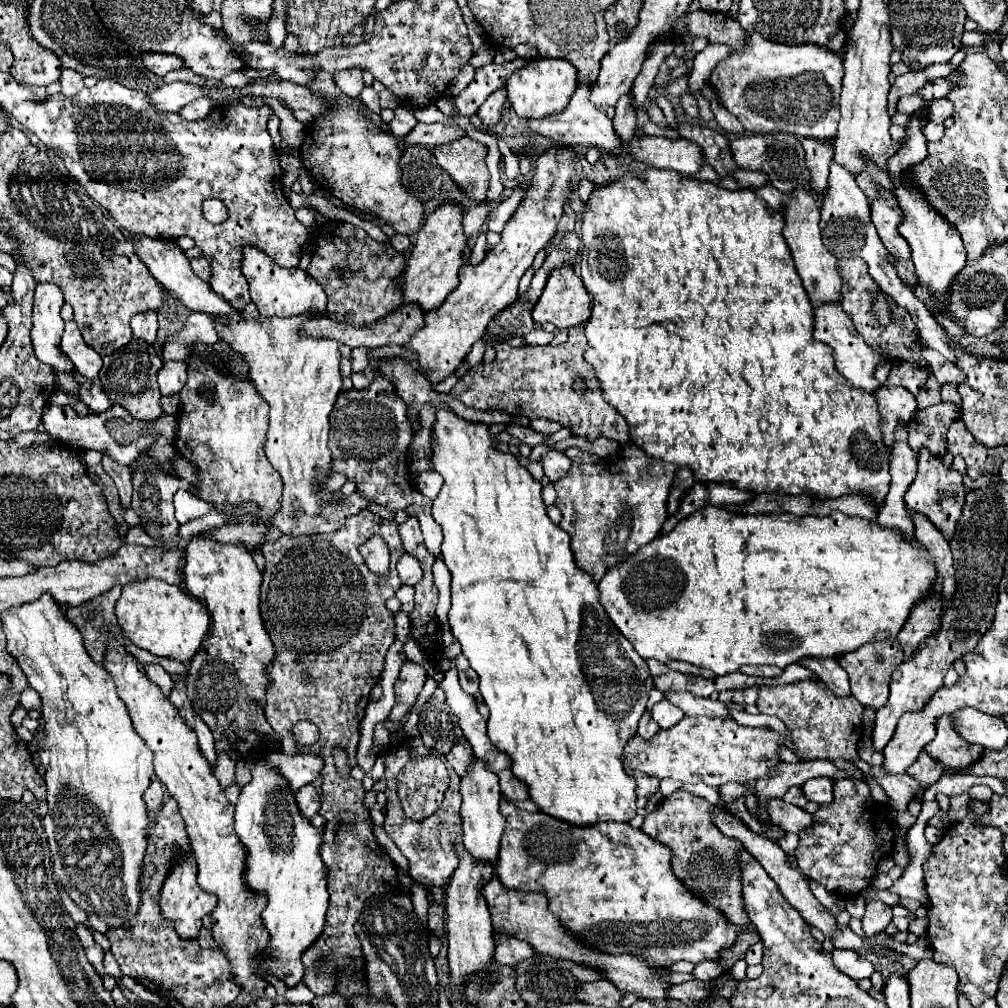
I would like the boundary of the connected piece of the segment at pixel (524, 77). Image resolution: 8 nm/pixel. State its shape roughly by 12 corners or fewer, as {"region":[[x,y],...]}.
{"region":[[538,58],[506,80],[520,118],[562,112],[576,68]]}

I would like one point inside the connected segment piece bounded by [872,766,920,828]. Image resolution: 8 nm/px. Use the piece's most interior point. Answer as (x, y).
(900, 787)

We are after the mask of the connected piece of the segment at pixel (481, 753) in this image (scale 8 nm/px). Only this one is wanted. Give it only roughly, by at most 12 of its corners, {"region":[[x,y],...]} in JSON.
{"region":[[450,658],[442,688],[474,756],[492,772],[510,768],[510,758],[488,740],[486,718],[476,698],[460,688]]}

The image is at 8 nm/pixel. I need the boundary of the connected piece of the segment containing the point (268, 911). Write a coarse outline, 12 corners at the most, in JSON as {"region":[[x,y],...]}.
{"region":[[264,756],[236,804],[263,954],[288,988],[326,922],[322,830]]}

